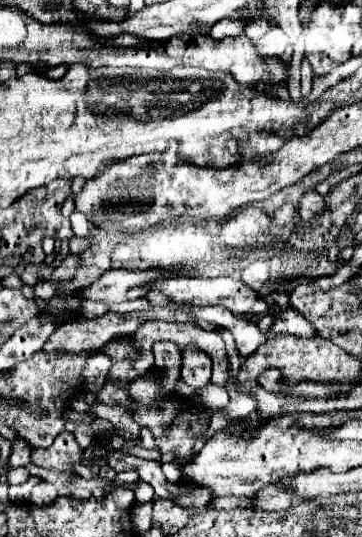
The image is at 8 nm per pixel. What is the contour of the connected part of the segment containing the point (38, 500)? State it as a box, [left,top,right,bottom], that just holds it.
[31,483,57,505]

